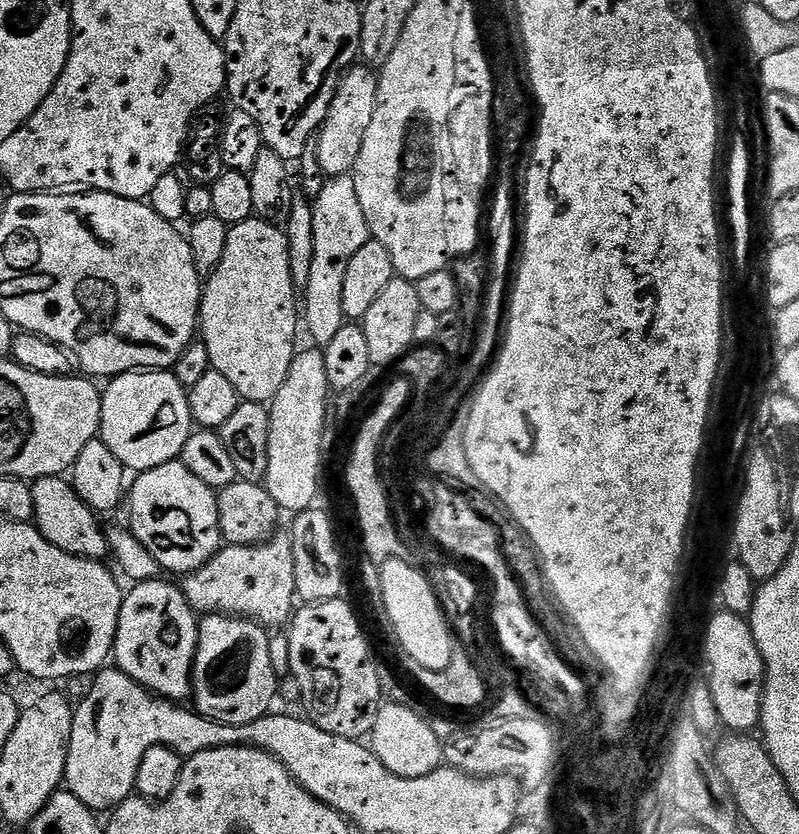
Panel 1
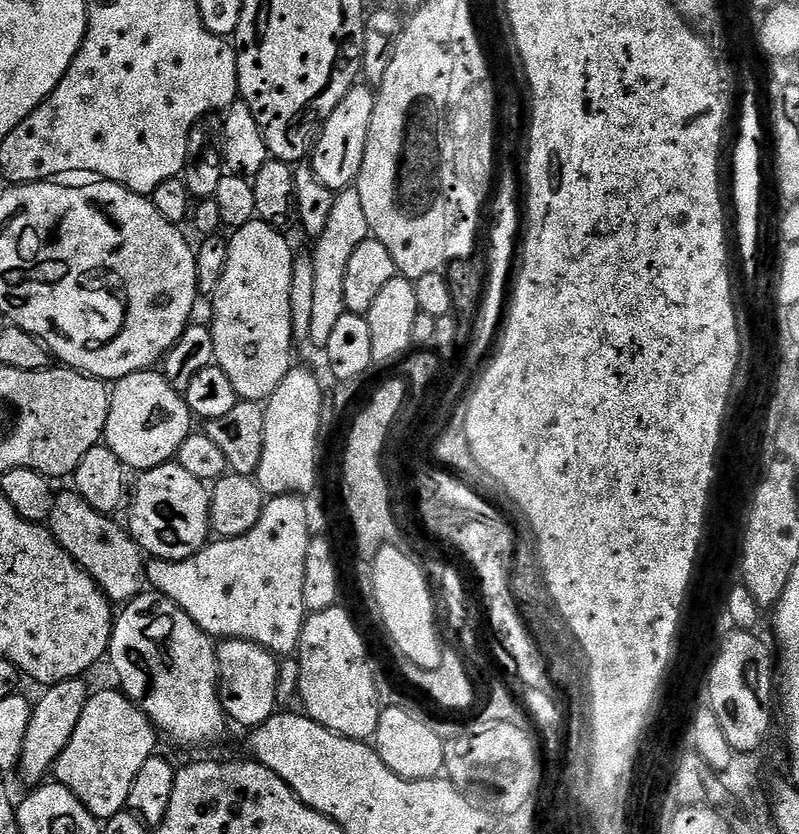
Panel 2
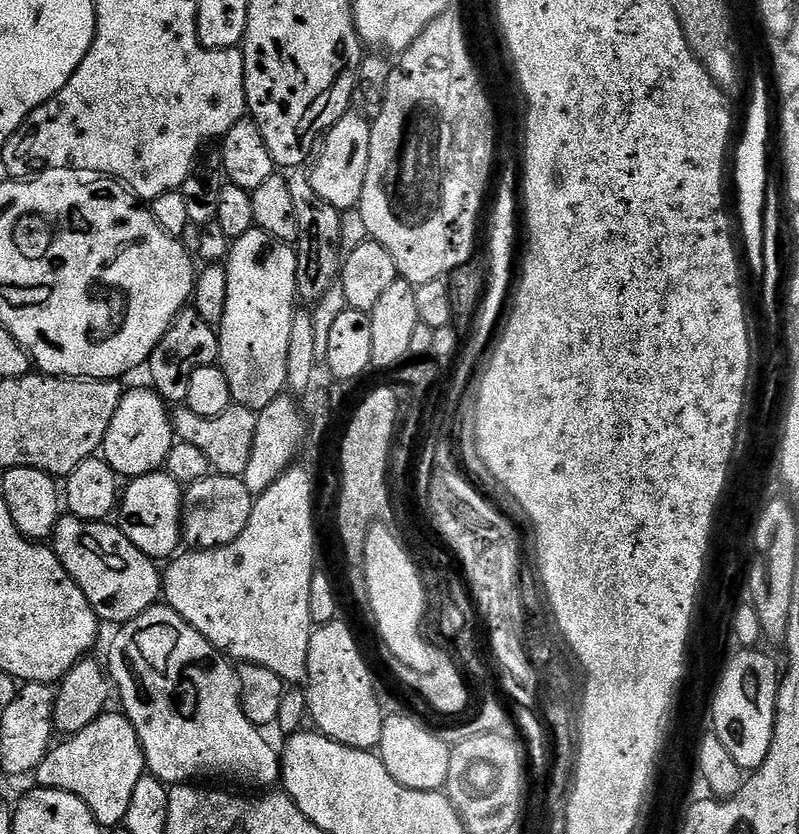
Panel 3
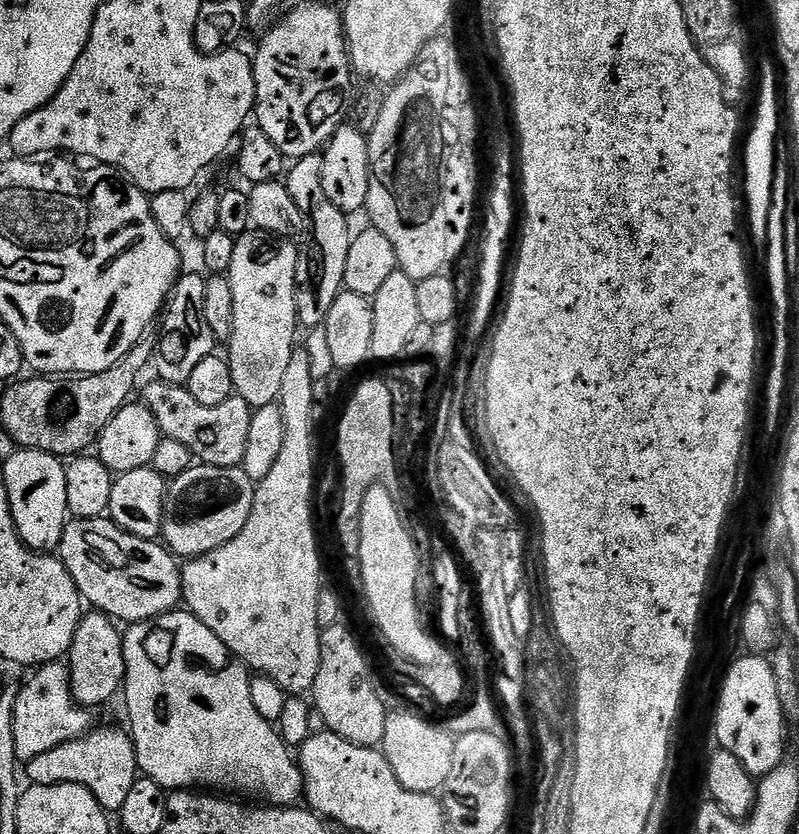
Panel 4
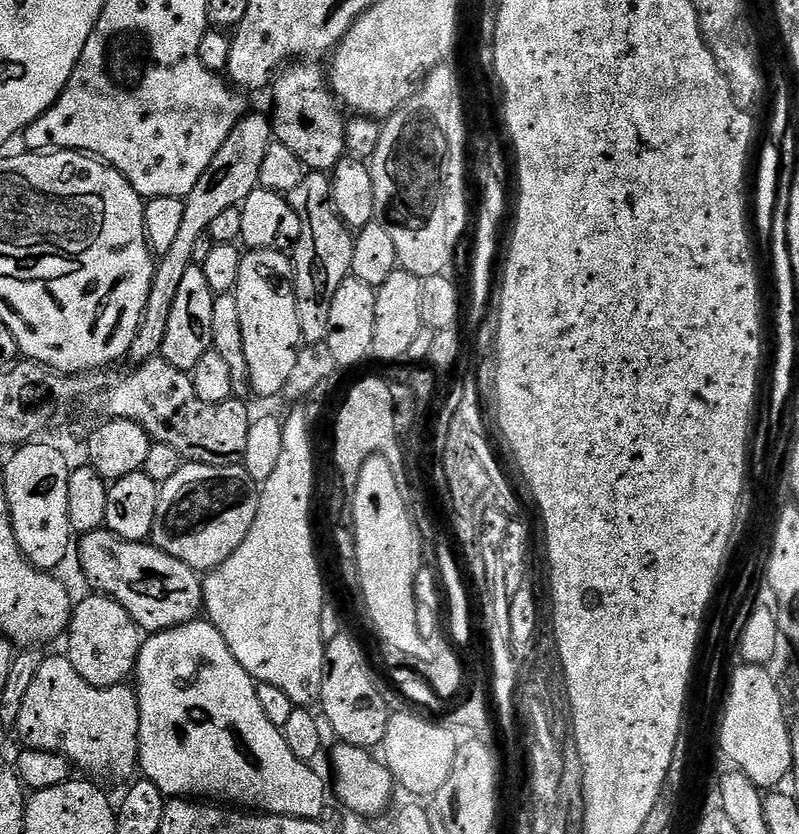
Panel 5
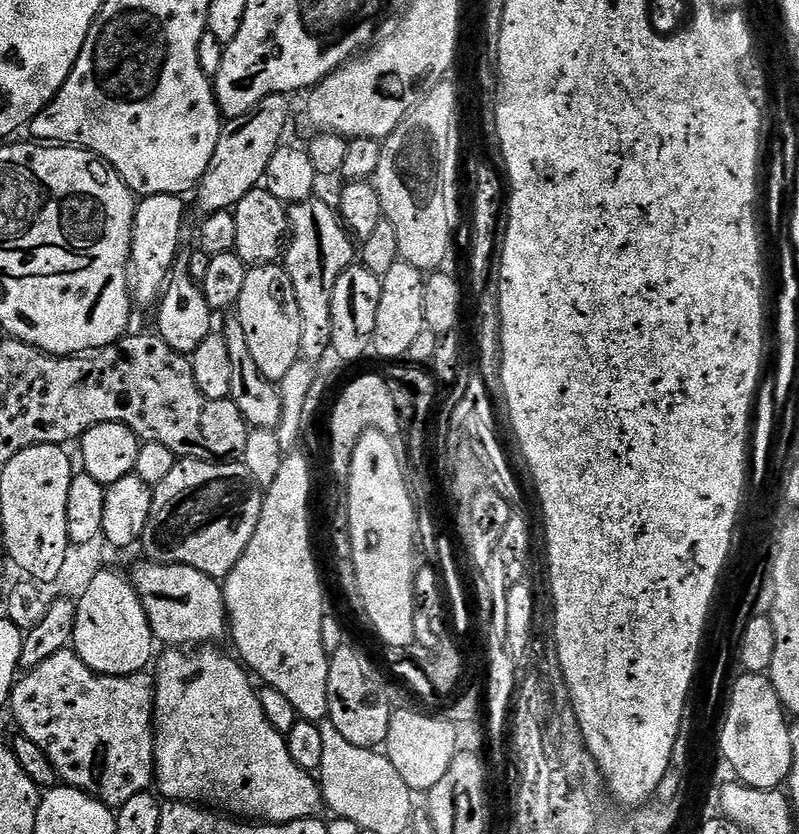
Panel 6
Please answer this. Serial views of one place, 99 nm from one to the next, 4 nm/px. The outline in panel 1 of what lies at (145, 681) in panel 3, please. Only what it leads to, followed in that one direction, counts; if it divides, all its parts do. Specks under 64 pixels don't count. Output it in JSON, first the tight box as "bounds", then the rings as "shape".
{"bounds":[114,578,198,702],"shape":[[[157,578],[155,580],[141,581],[132,589],[127,589],[124,601],[120,607],[120,617],[118,618],[118,626],[116,627],[116,643],[114,645],[114,664],[116,660],[115,667],[119,671],[124,672],[133,680],[138,682],[143,686],[143,688],[148,689],[149,692],[155,694],[157,697],[163,698],[169,702],[184,702],[189,699],[192,695],[192,662],[196,658],[196,637],[198,635],[198,624],[194,619],[192,621],[192,616],[194,617],[194,610],[188,604],[188,599],[184,597],[183,591],[179,587],[176,588],[172,584],[166,584],[162,581],[162,578]]]}

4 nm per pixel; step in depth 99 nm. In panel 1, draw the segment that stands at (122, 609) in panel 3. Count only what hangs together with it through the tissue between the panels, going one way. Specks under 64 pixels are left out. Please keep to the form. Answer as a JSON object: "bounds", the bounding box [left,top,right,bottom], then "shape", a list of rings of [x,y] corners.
{"bounds":[32,476,106,561],"shape":[[[47,476],[32,484],[32,493],[34,494],[34,517],[35,527],[40,529],[40,533],[51,538],[52,544],[58,546],[63,552],[71,552],[73,556],[82,556],[93,560],[103,561],[106,556],[106,536],[100,532],[100,524],[97,513],[93,512],[87,504],[82,502],[82,498],[75,490],[71,483],[64,476]]]}

